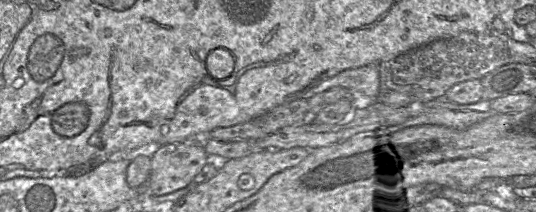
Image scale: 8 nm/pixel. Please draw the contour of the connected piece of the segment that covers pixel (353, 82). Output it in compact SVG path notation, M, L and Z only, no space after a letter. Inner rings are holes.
M370 64L356 69L340 72L332 78L315 85L310 95L324 93L334 87L342 87L350 91L359 91L378 101L380 76L378 64Z

